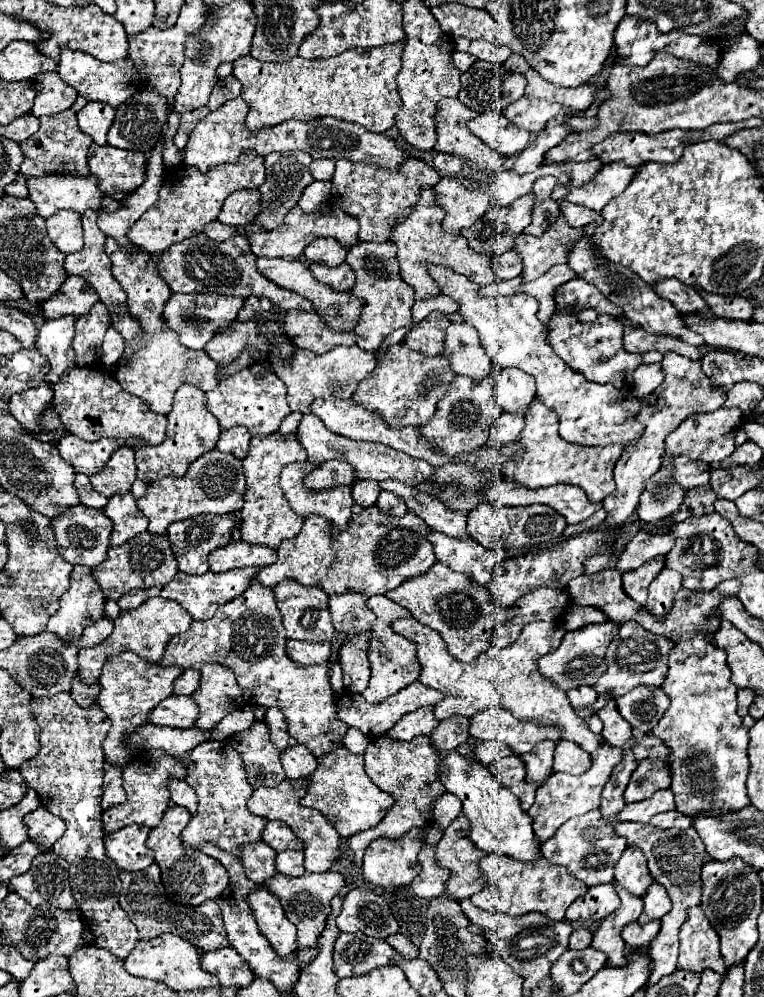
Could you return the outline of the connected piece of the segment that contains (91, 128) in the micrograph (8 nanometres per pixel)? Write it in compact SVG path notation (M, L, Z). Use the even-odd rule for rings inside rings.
M87 102L85 108L77 112L77 122L81 132L89 134L99 146L107 144L107 130L115 118L115 108L103 102Z

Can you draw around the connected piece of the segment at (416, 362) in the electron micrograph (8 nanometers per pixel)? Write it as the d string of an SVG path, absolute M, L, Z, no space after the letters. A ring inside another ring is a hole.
M397 344L383 352L377 368L357 386L351 400L365 410L379 412L379 416L391 428L421 428L435 414L435 402L439 402L447 394L447 388L451 386L451 380L455 380L455 376L457 374L451 372L451 362L447 360L447 356L423 356L413 352L411 348L405 348L403 344Z

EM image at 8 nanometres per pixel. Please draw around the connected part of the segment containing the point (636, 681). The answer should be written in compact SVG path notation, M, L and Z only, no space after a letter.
M633 620L619 624L615 632L615 640L611 640L607 648L607 672L593 686L595 692L597 694L611 692L611 698L615 700L641 684L661 686L667 676L667 654L671 648L673 648L673 642L667 636L651 634Z

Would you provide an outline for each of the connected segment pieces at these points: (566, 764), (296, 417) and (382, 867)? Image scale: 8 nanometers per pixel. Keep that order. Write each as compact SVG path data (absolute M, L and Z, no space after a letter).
M559 740L555 748L553 758L553 770L555 772L567 772L567 774L581 774L587 768L591 768L591 756L581 750L575 742Z
M291 412L291 414L281 422L281 426L279 426L277 434L283 434L283 436L295 434L295 430L297 430L297 426L299 426L301 418L303 418L303 414L301 414L301 412Z
M413 828L411 832L407 832L403 838L397 840L389 840L389 838L379 838L375 842L371 842L371 846L367 848L365 856L363 856L363 878L367 882L371 882L373 886L407 886L413 882L413 878L419 874L419 860L417 854L423 848L423 828Z

